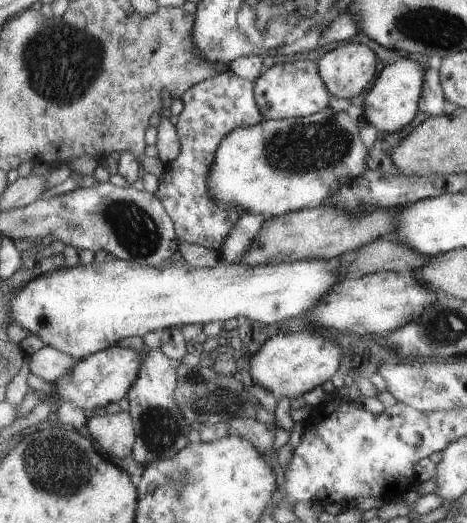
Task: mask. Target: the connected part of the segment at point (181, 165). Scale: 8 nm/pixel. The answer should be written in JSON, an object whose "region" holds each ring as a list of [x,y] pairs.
{"region":[[[230,68],[195,84],[183,94],[181,100],[184,108],[178,115],[179,119],[176,123],[182,143],[181,153],[174,162],[165,164],[164,178],[155,193],[165,204],[168,214],[173,218],[181,244],[199,244],[220,251],[224,239],[246,212],[241,207],[238,209],[224,207],[219,201],[215,200],[215,196],[212,196],[210,192],[211,166],[214,165],[216,151],[219,149],[223,138],[234,129],[260,124],[265,118],[255,97],[255,82],[238,76]]]}

